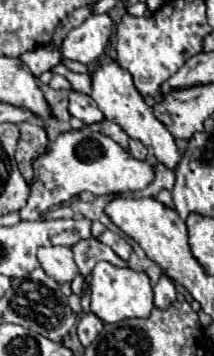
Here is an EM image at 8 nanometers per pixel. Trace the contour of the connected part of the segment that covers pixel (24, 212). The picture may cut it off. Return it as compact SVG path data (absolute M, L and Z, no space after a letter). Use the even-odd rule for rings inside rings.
M72 129L60 133L32 163L34 179L30 183L30 197L26 207L20 209L20 217L26 221L36 221L40 215L72 201L82 191L92 195L106 193L132 193L144 189L152 181L152 167L146 161L136 161L128 151L124 151L110 137L104 137L92 129Z

